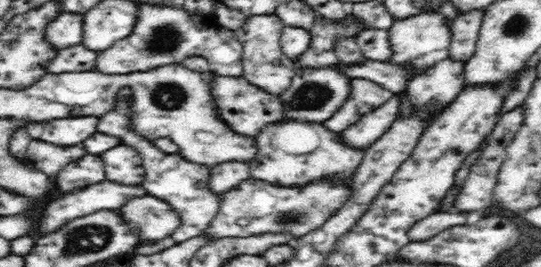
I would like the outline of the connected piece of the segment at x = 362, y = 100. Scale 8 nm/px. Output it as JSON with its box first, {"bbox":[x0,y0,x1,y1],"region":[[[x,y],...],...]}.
{"bbox":[323,78,394,133],"region":[[[363,78],[351,80],[351,89],[342,106],[325,120],[323,125],[335,133],[342,133],[346,128],[356,124],[362,116],[382,106],[394,93],[383,86]]]}

